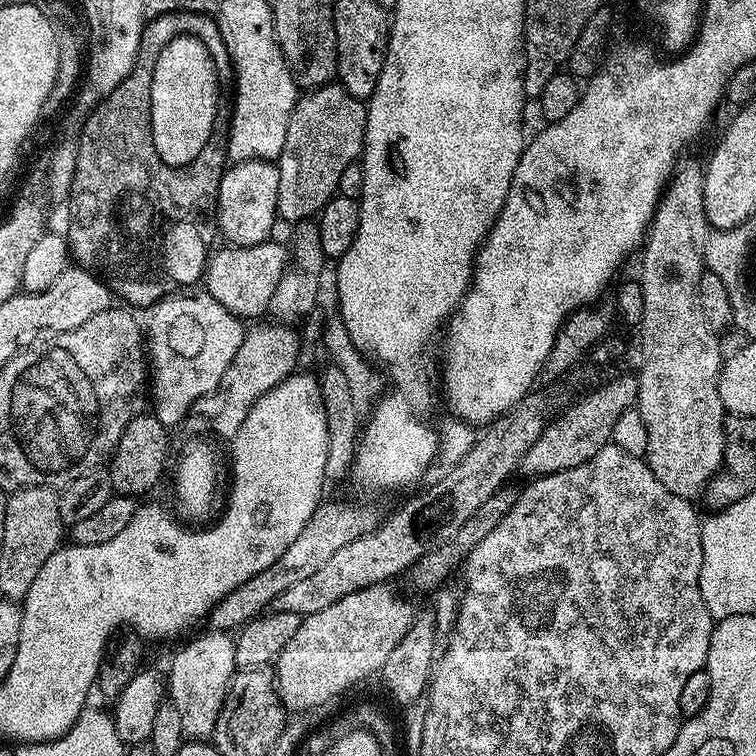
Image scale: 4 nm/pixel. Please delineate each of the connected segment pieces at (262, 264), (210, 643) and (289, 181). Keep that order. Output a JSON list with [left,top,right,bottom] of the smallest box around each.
[[202,238,290,322],[166,631,236,740],[276,82,368,222]]

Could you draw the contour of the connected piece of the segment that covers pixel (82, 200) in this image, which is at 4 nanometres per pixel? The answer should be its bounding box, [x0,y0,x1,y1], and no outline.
[64,12,233,268]

